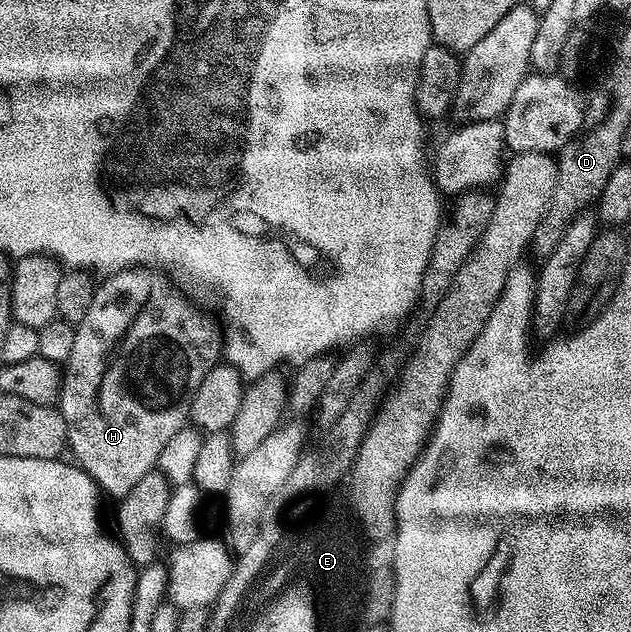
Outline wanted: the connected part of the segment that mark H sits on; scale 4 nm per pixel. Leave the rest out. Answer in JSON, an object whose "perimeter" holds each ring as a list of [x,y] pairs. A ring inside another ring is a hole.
{"perimeter":[[[148,269],[148,289],[146,295],[142,299],[142,303],[136,307],[136,311],[132,313],[132,317],[128,319],[128,323],[124,325],[124,329],[110,341],[110,345],[106,347],[106,351],[102,353],[102,361],[96,359],[100,357],[102,345],[96,343],[94,339],[88,339],[84,335],[79,335],[74,330],[74,347],[70,349],[70,357],[67,363],[62,367],[62,378],[60,380],[60,397],[58,400],[58,410],[60,419],[64,422],[64,438],[66,440],[67,450],[72,450],[71,458],[74,460],[75,466],[89,476],[92,483],[96,485],[101,492],[104,491],[108,495],[116,495],[122,497],[126,492],[134,487],[146,475],[153,474],[154,468],[159,464],[162,449],[166,447],[166,441],[170,441],[170,437],[174,437],[176,431],[181,430],[182,424],[186,419],[186,411],[183,406],[176,407],[185,402],[193,391],[198,389],[200,382],[206,377],[209,370],[218,363],[222,355],[222,331],[219,326],[216,327],[203,315],[199,306],[193,305],[161,272],[155,269]]]}

